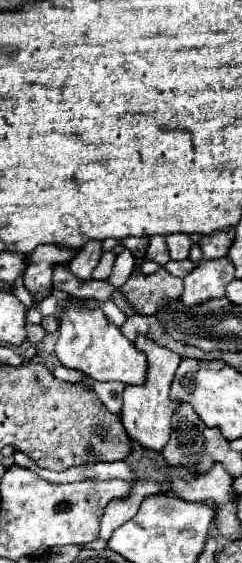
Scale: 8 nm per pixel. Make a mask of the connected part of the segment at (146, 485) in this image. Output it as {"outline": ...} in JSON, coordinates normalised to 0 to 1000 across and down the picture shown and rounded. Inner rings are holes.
{"outline":[[[566,853],[566,860],[525,874],[525,881],[467,888],[467,892],[434,902],[434,913],[426,913],[426,920],[417,920],[409,956],[450,959],[475,938],[492,938],[500,931],[517,931],[525,924],[541,924],[541,920],[566,913],[574,899],[583,899],[583,892],[591,892],[599,885],[640,881],[640,877],[657,877],[657,874],[665,874],[665,870],[657,870],[657,856],[640,856],[640,853]]]}

